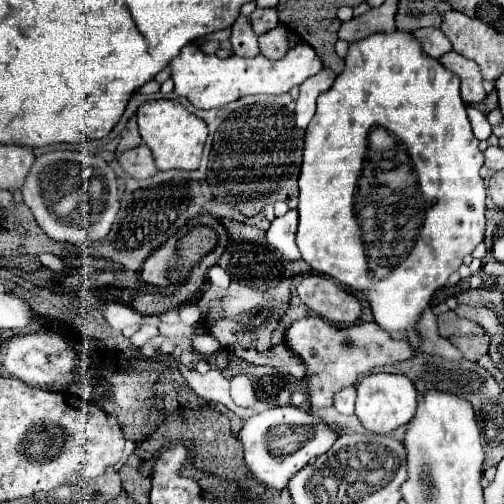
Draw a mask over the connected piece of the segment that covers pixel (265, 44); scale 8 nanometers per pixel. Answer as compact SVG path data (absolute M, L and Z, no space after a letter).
M284 25L270 29L268 33L258 37L260 53L268 59L282 59L288 51L288 31Z

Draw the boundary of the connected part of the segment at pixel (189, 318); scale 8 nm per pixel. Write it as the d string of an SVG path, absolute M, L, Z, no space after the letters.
M196 303L190 304L181 308L180 317L184 323L187 323L188 326L193 326L196 322L198 322L202 309L200 309Z

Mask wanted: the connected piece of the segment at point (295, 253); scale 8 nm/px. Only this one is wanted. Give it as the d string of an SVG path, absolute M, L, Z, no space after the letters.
M290 209L286 215L276 217L266 231L266 241L272 249L276 249L282 257L296 261L300 259L300 251L296 247L296 225L298 225L298 211Z

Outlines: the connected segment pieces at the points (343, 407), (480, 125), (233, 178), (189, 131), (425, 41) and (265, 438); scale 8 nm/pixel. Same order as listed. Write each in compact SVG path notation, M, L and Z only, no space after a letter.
M346 387L346 389L342 389L340 393L336 393L336 397L334 397L334 407L336 407L342 415L350 415L354 399L356 399L356 389L354 389L354 387Z
M468 105L468 119L470 119L470 123L472 123L472 129L474 129L474 135L478 137L478 139L488 139L490 137L490 123L488 123L488 119L486 119L486 115L484 113L480 113L478 109L474 109L472 105Z
M244 97L220 107L214 115L222 119L214 133L206 171L206 183L214 199L248 217L254 217L276 201L286 201L290 207L296 207L304 129L296 127L294 113L276 103L258 103L252 97Z
M152 99L138 107L138 129L142 141L152 149L158 169L198 169L208 127L204 119L188 113L188 109L172 99Z
M430 27L430 29L416 29L412 35L420 43L422 51L426 55L430 55L432 59L440 59L444 53L452 51L450 41L444 37L444 33L440 29L434 29L434 27Z
M272 407L246 419L244 427L238 433L238 439L244 449L244 461L248 471L264 487L276 491L284 489L290 475L302 469L312 457L326 453L340 437L334 425L308 425L302 421L306 417L308 415L296 407Z

